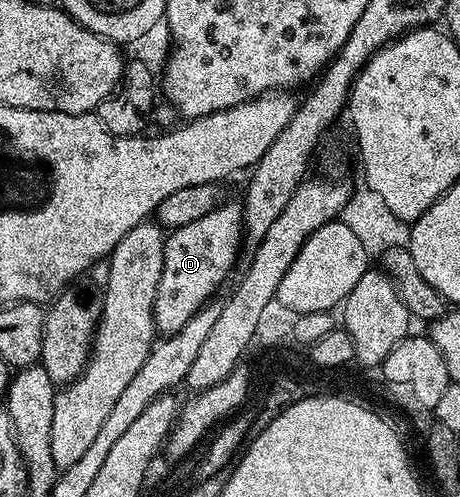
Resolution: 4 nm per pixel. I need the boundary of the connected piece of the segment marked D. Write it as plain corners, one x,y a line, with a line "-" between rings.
220,203
205,218
174,229
164,239
165,262
161,266
161,282
157,282
157,298
153,302
155,330
159,334
179,332
190,320
198,317
199,309
227,280
239,260
243,242
243,210
238,203

